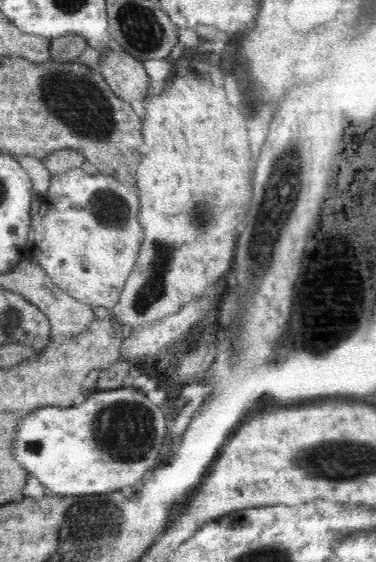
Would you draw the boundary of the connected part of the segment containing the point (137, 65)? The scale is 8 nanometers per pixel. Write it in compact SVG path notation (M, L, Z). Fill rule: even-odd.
M118 45L102 51L105 55L99 62L99 70L118 100L129 103L144 100L149 88L149 77L142 61Z

